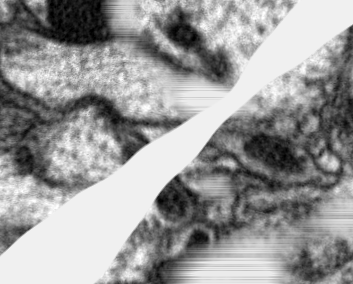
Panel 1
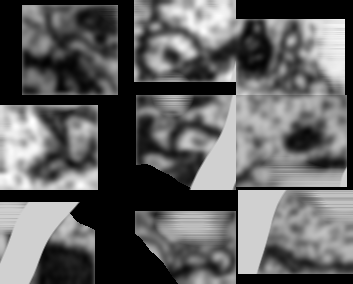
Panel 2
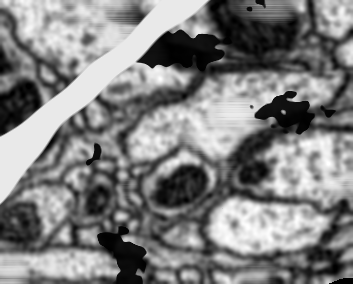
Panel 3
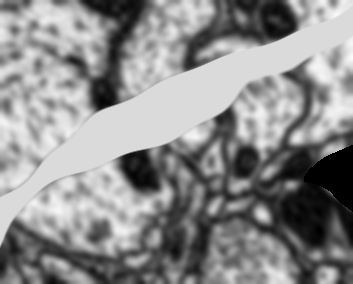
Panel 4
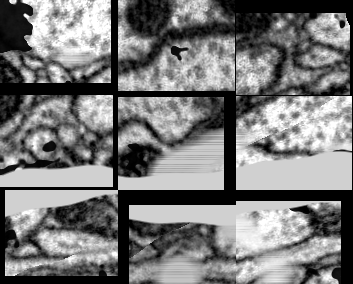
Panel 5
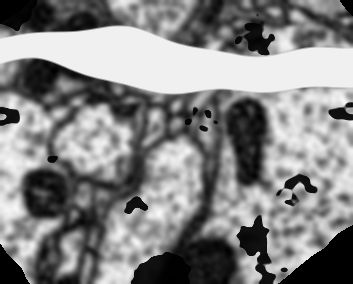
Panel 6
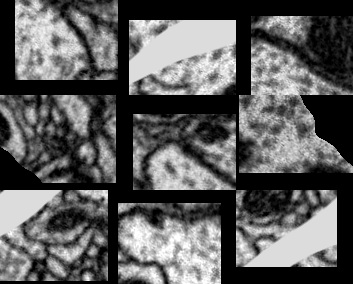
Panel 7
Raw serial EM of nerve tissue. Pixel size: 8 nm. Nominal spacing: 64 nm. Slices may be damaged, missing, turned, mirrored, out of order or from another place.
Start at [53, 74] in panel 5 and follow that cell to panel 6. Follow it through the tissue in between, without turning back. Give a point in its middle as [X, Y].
[225, 34]

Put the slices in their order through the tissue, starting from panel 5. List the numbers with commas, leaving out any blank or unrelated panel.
5, 3, 7, 2, 1, 4, 6

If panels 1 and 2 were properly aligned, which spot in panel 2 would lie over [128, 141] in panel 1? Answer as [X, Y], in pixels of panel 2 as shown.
[206, 71]

